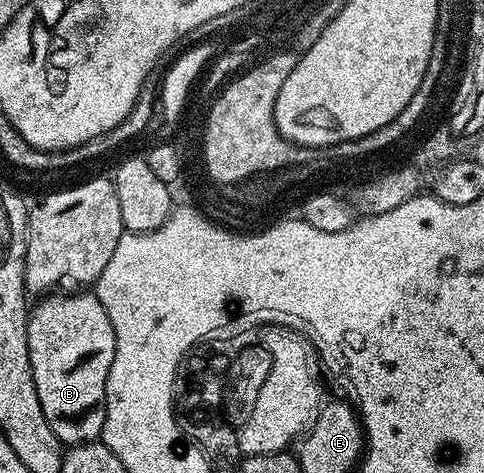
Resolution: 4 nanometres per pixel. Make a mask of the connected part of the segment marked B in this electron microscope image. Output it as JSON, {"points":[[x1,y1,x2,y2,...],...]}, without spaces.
{"points":[[50,293,39,298,29,312,26,328,28,329,28,361,32,365,32,381,36,381,36,397,40,397,40,409,52,425,52,433,63,445,93,443,101,436,104,417,106,416,106,378,112,365,116,349,112,321,99,301,97,294,58,295]]}

